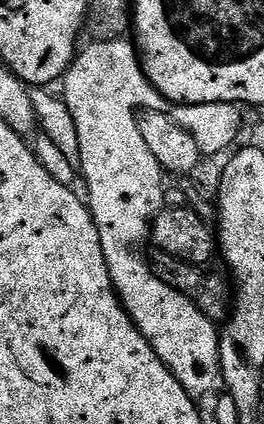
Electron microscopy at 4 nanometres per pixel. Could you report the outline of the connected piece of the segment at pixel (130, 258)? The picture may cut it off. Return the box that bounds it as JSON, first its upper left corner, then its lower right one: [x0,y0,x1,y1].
[63,39,220,399]

